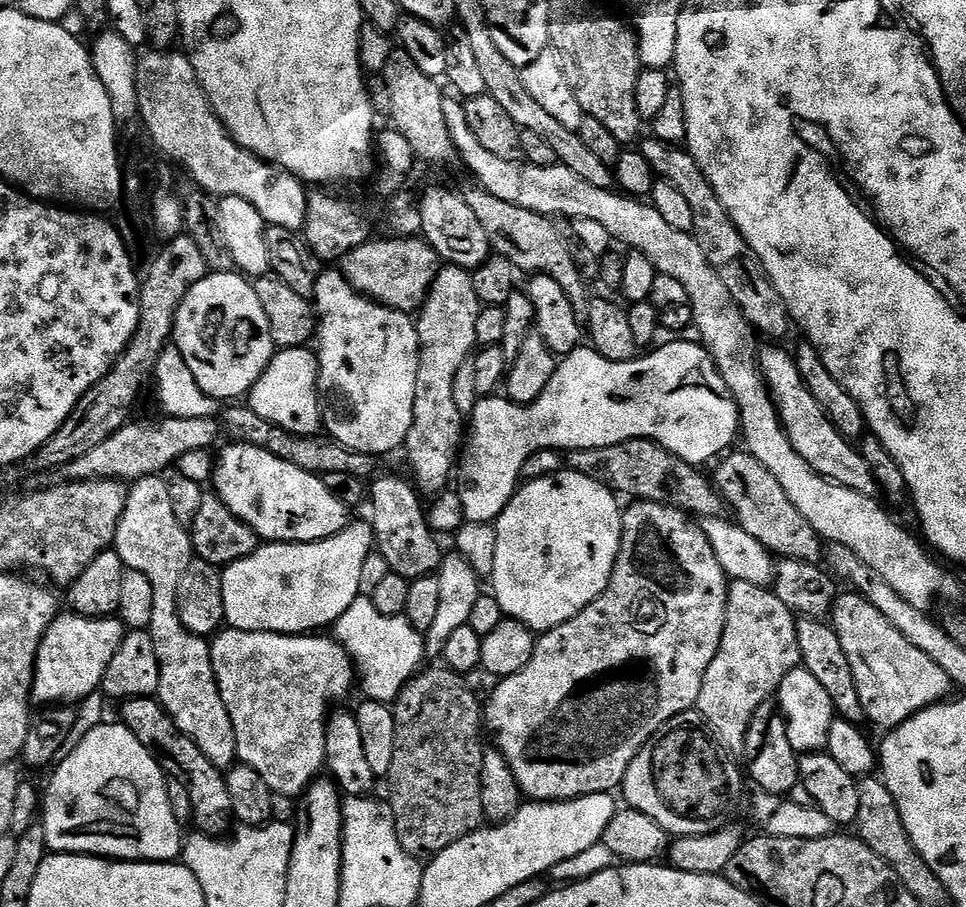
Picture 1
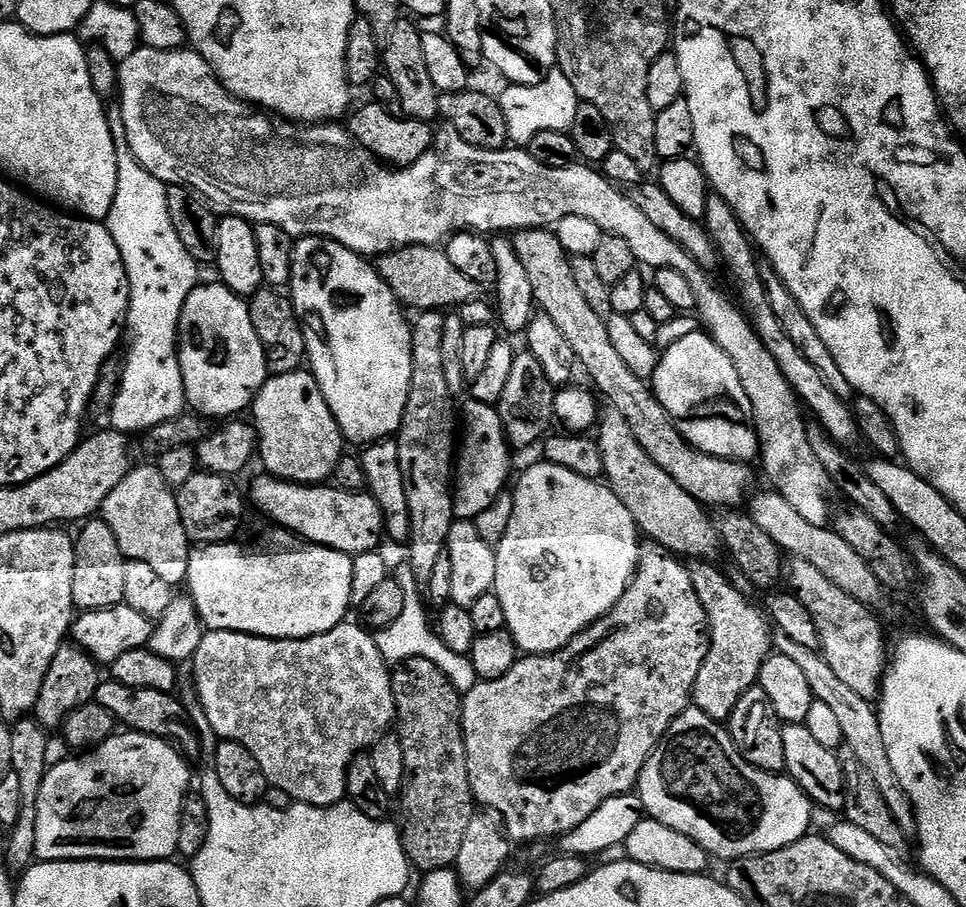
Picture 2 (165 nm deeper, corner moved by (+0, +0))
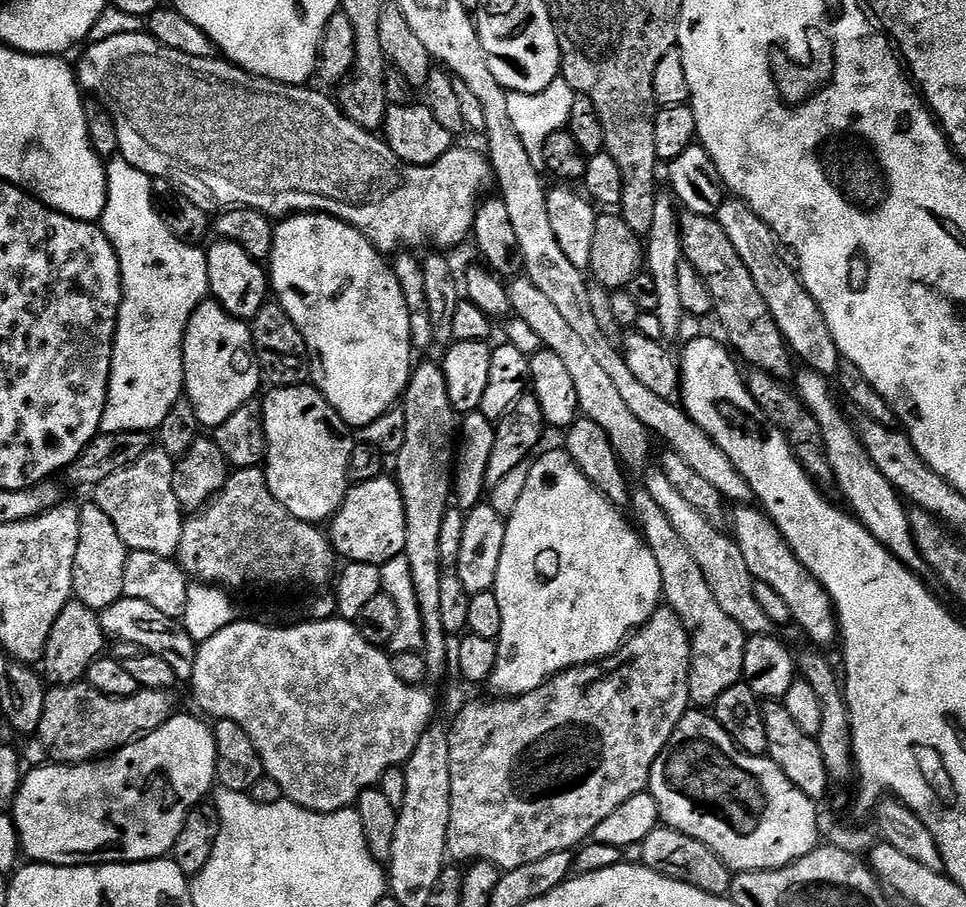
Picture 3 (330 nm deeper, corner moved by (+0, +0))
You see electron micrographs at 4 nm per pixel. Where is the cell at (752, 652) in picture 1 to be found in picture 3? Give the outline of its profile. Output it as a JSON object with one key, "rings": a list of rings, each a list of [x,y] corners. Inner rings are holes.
{"rings":[[[637,488],[637,492],[635,489],[630,496],[631,519],[644,543],[648,545],[650,554],[654,554],[658,570],[662,570],[663,599],[667,607],[678,614],[692,637],[692,673],[688,675],[688,699],[696,706],[715,705],[716,699],[726,694],[730,686],[739,684],[744,679],[748,636],[742,626],[738,626],[738,622],[734,622],[734,618],[730,618],[722,606],[718,606],[714,594],[710,594],[710,586],[702,570],[698,570],[698,562],[694,562],[690,550],[686,550],[683,545],[682,538],[674,534],[674,526],[670,526],[666,510],[662,510],[662,506],[650,498],[647,488]]]}

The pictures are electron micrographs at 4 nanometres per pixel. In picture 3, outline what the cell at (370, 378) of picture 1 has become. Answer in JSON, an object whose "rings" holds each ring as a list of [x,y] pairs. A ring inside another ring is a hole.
{"rings":[[[293,214],[281,219],[274,228],[270,288],[306,342],[311,383],[348,423],[349,429],[358,430],[374,422],[374,418],[391,412],[412,377],[412,313],[408,311],[402,286],[392,272],[391,263],[380,251],[344,220],[319,214]]]}

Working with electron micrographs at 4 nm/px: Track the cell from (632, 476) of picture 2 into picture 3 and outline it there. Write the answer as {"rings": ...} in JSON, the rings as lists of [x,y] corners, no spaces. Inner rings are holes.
{"rings":[[[516,278],[509,284],[512,285],[507,285],[506,291],[511,311],[516,318],[526,322],[534,330],[543,347],[549,348],[551,352],[558,354],[558,358],[562,358],[562,363],[565,364],[566,371],[574,382],[574,394],[578,398],[583,419],[598,422],[598,426],[606,430],[606,438],[610,438],[621,464],[629,469],[638,467],[648,456],[648,440],[650,441],[648,428],[642,426],[638,418],[634,418],[626,402],[619,397],[618,390],[614,390],[614,382],[606,378],[606,370],[602,370],[602,366],[578,339],[578,334],[574,334],[574,330],[567,325],[562,314],[546,299],[546,294],[542,294],[542,290],[538,290],[538,286],[534,286],[534,282],[527,278]]]}

